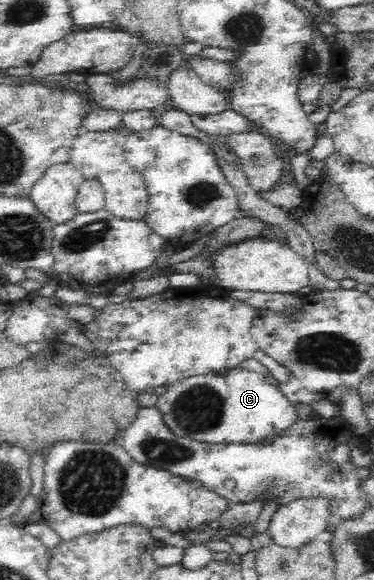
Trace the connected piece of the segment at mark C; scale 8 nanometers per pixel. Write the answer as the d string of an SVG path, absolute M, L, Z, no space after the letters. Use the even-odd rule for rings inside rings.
M240 367L197 374L169 384L166 392L158 396L155 407L176 437L210 444L269 441L298 420L296 407L276 385L268 383L263 375Z

